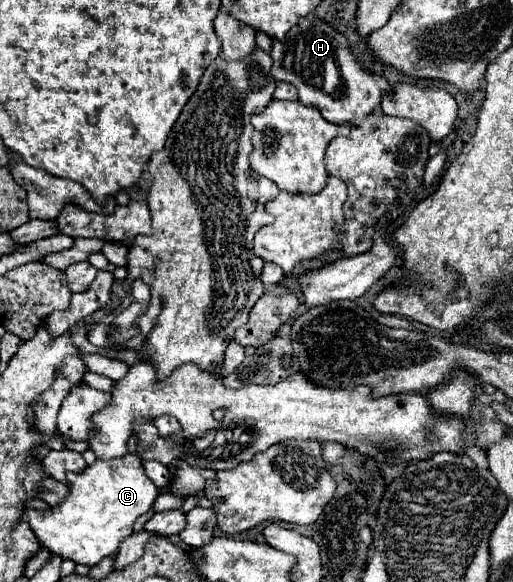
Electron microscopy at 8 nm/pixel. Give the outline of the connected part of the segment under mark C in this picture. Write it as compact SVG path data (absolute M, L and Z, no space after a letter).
M138 438L128 440L128 450L120 458L96 460L80 474L68 474L70 494L50 512L30 510L28 522L36 538L50 552L70 558L76 564L98 564L104 556L118 552L124 538L132 534L132 526L138 516L148 512L158 498L158 488L146 476L142 458L136 454Z

